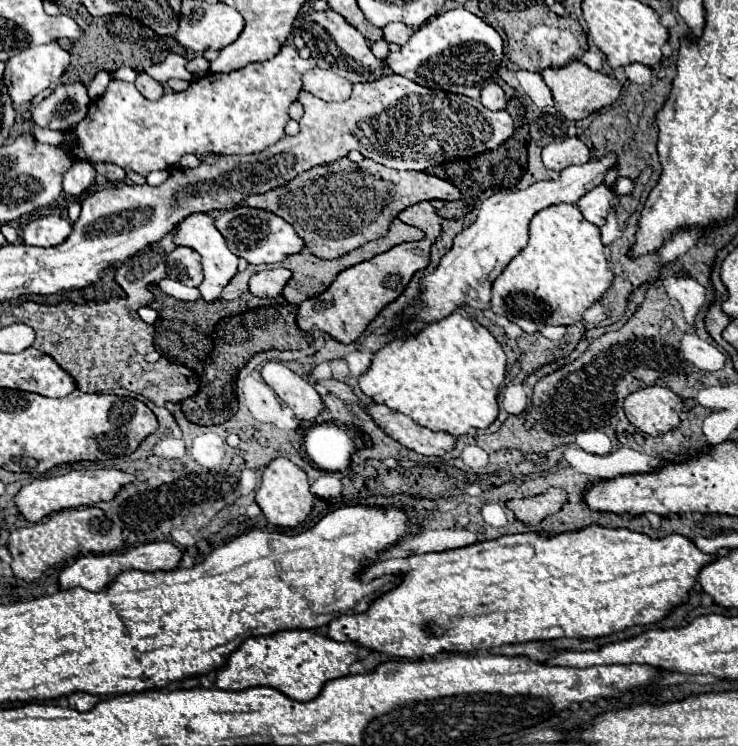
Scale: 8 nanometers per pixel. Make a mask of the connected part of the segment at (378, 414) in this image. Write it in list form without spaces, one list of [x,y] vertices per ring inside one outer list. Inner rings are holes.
[[[371,405],[367,409],[367,413],[375,419],[375,423],[381,429],[385,429],[393,439],[397,439],[401,445],[409,447],[415,453],[445,455],[457,443],[457,437],[453,437],[451,433],[445,433],[445,431],[433,433],[431,429],[417,425],[413,419],[409,419],[401,413],[389,411],[385,405]]]

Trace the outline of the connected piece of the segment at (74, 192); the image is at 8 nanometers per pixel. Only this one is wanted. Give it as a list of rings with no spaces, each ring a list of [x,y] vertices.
[[[75,163],[63,177],[63,189],[71,197],[81,197],[93,183],[97,171],[89,163]]]

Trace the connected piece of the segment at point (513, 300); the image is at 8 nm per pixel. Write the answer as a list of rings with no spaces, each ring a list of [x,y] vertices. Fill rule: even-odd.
[[[559,203],[539,211],[531,219],[527,247],[517,257],[513,257],[511,263],[493,281],[491,309],[517,323],[525,333],[535,333],[543,325],[575,325],[583,319],[583,313],[603,297],[611,281],[613,273],[609,271],[605,247],[599,239],[599,227],[589,223],[575,205]]]

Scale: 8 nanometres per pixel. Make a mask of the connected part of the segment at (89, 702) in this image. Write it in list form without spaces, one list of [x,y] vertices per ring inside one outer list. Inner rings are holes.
[[[73,693],[67,697],[69,707],[75,707],[77,711],[89,711],[91,707],[95,707],[99,703],[99,697],[89,695],[89,693]]]

